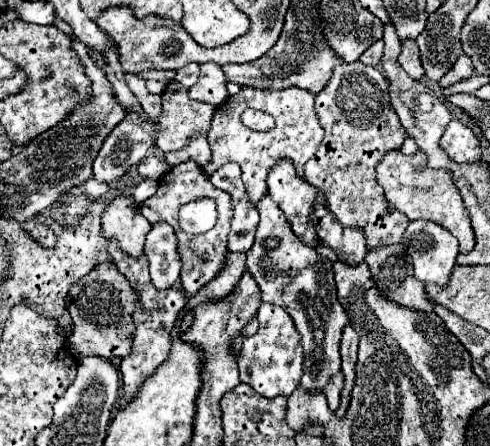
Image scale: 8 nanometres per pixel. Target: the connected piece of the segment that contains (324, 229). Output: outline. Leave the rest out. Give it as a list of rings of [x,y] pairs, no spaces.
[[[322,192],[316,196],[316,210],[314,210],[312,222],[314,222],[314,228],[318,232],[318,240],[324,246],[332,248],[344,264],[364,262],[364,256],[368,252],[364,234],[360,230],[344,228],[334,218],[332,212],[326,208],[326,196]]]

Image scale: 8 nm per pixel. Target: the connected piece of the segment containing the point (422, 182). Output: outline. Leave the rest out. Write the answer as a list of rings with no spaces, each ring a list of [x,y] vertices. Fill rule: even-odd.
[[[390,150],[384,160],[376,166],[378,184],[384,188],[386,200],[406,214],[410,220],[430,220],[446,230],[450,230],[456,240],[460,242],[460,252],[468,254],[474,248],[474,230],[470,226],[470,216],[462,204],[462,198],[456,190],[456,186],[450,180],[448,170],[434,170],[426,164],[426,154],[416,152],[412,156],[404,156],[400,150]]]

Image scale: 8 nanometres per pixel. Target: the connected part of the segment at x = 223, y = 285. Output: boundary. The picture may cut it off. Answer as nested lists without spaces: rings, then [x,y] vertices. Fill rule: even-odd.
[[[230,254],[228,264],[222,268],[220,276],[216,276],[216,280],[208,282],[196,296],[188,298],[184,312],[190,312],[200,302],[216,302],[216,300],[224,300],[226,296],[230,296],[230,292],[234,292],[234,288],[238,286],[240,278],[246,270],[244,264],[246,264],[246,254]]]

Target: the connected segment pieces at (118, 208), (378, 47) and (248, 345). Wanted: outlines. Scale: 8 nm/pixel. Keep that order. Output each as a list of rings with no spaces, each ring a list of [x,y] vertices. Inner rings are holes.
[[[116,196],[102,214],[102,230],[106,240],[116,240],[132,258],[144,254],[144,240],[150,232],[150,222],[136,210],[132,198]]]
[[[382,40],[374,42],[374,44],[360,56],[360,62],[370,64],[370,66],[378,66],[378,62],[380,62],[380,58],[382,58],[382,48],[384,48],[384,42],[382,42]]]
[[[260,304],[258,322],[258,332],[248,336],[242,344],[242,356],[238,362],[240,382],[252,386],[254,392],[266,398],[290,396],[298,388],[302,376],[302,344],[294,322],[284,308],[274,304]]]

